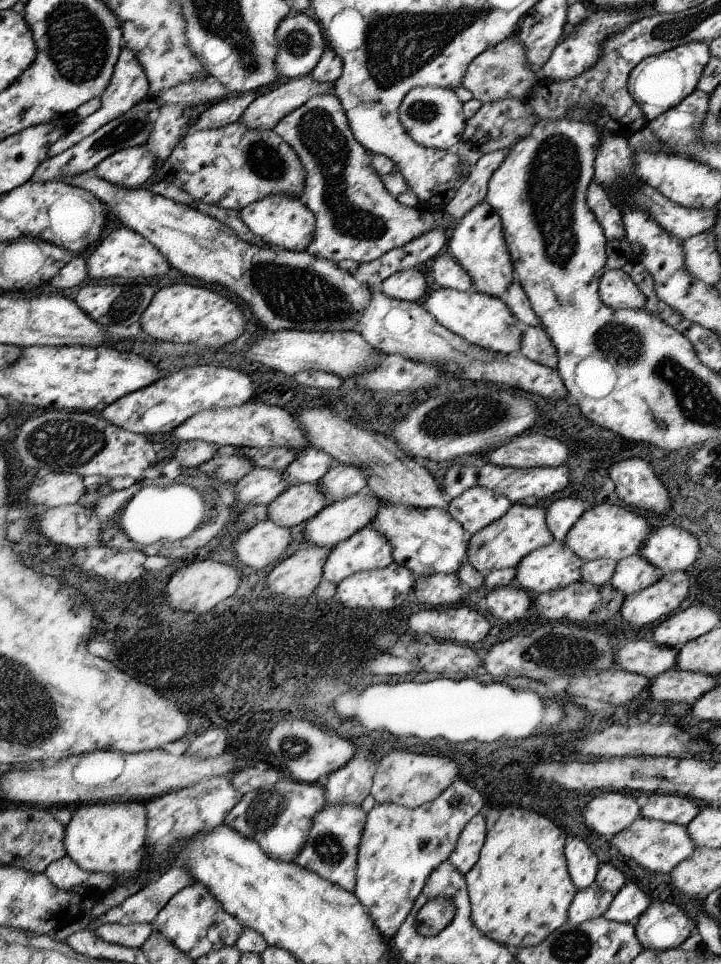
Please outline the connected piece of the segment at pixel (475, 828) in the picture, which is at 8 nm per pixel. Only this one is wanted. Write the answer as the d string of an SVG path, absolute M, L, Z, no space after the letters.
M477 814L465 826L465 830L461 832L461 836L457 840L455 852L451 852L451 856L449 856L449 862L463 876L477 864L479 852L481 852L483 842L485 842L485 836L487 836L487 832L485 832L485 818L481 814Z

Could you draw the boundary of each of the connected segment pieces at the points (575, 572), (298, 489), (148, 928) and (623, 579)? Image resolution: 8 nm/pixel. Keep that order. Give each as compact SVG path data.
M551 540L551 544L529 552L515 566L515 582L535 594L553 592L581 580L583 560L573 554L563 542Z
M297 484L287 486L269 506L267 518L281 528L291 530L299 522L311 520L321 508L327 506L327 500L319 492L317 484Z
M105 924L95 930L97 938L103 942L115 944L115 946L127 946L127 948L141 948L145 940L149 940L151 932L155 930L153 924Z
M633 554L633 556L627 556L617 562L613 578L609 582L625 596L633 596L633 594L657 584L657 580L661 580L661 578L663 578L661 568L655 568L639 554Z

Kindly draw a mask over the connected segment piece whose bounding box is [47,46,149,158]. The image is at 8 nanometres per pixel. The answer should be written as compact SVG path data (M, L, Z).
M121 46L121 54L119 54L119 60L117 60L117 64L115 64L115 68L113 68L113 76L111 76L107 88L105 88L105 90L101 92L101 96L99 96L99 100L101 100L99 110L95 110L91 116L87 116L87 118L83 118L81 122L77 122L71 132L67 132L65 136L57 138L57 142L49 146L47 158L53 158L53 156L57 156L57 154L61 154L61 152L65 152L65 150L69 150L69 148L73 148L77 142L81 142L83 138L91 136L95 130L99 130L99 128L105 126L107 122L111 122L111 120L115 120L117 116L129 112L129 110L135 108L143 98L147 98L147 92L149 92L149 82L147 82L147 78L145 78L145 74L143 74L143 68L139 66L139 62L137 62L137 58L135 58L135 54L133 54L131 50Z

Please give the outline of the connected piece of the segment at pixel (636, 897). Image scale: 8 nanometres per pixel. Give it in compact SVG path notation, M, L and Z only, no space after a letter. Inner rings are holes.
M625 884L613 896L603 918L619 924L629 924L633 918L639 918L649 906L651 906L649 898L635 884Z

